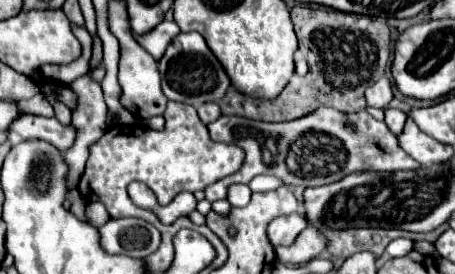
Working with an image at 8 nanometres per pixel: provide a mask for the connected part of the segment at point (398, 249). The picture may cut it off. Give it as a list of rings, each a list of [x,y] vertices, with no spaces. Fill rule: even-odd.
[[[396,238],[396,240],[392,240],[392,242],[388,244],[386,252],[388,252],[388,256],[392,256],[392,258],[404,256],[404,254],[408,254],[408,252],[412,250],[412,244],[414,244],[414,240],[410,240],[410,238]]]

